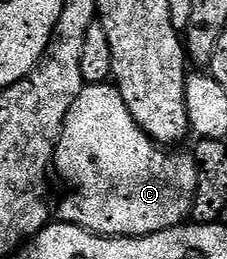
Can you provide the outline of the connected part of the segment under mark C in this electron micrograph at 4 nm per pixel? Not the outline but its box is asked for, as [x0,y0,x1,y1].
[55,83,198,236]

